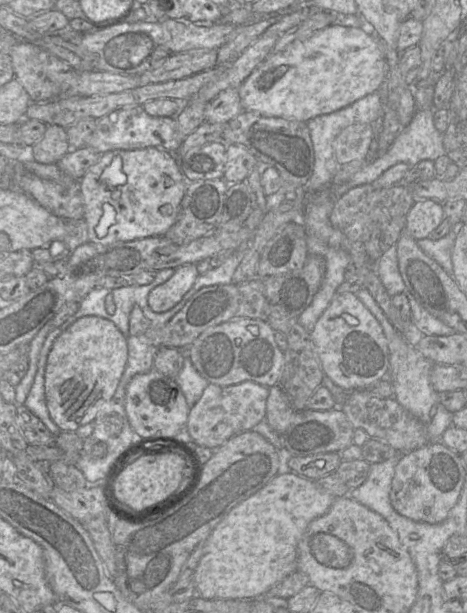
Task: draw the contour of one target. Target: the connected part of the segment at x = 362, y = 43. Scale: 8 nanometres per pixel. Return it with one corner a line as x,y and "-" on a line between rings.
330,25
304,40
295,40
283,51
272,53
259,64
238,87
244,111
267,117
308,122
309,120
343,109
357,100
378,92
388,76
384,57
384,41
372,37
360,27

